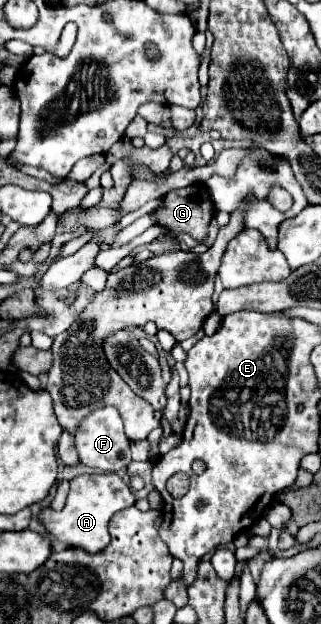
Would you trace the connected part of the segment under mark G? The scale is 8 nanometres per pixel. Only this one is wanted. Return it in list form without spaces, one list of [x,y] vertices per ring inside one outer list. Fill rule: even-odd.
[[[191,184],[183,190],[167,192],[161,198],[159,206],[151,212],[153,224],[163,228],[163,234],[159,236],[159,240],[163,240],[163,242],[171,242],[179,234],[189,234],[193,240],[205,242],[209,236],[209,222],[213,216],[215,216],[215,204],[211,202],[211,194],[209,194],[205,184]]]

